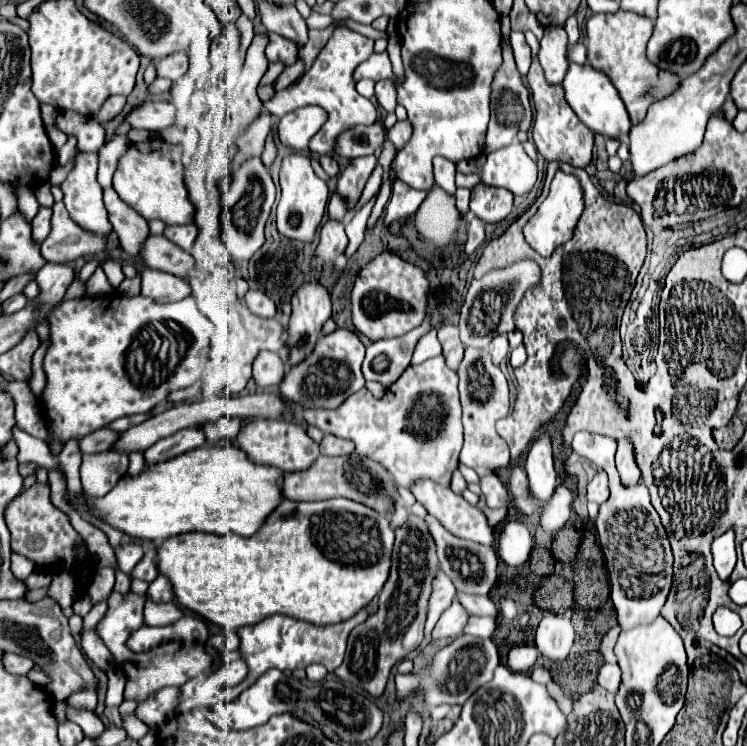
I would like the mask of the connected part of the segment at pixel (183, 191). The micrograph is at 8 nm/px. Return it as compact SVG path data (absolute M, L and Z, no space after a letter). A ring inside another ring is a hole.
M163 139L133 143L119 159L117 171L113 175L113 189L147 221L159 219L165 225L187 225L195 219L195 205L189 201L189 193L183 181L181 145L171 145Z

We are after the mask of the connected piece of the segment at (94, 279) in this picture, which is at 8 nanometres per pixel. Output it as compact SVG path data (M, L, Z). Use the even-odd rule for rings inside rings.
M101 267L95 269L95 273L91 275L91 279L87 281L87 295L107 295L111 293L111 285L107 283L107 277L103 273Z

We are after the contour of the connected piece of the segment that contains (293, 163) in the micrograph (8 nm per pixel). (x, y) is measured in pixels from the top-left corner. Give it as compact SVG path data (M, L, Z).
M291 153L283 157L279 171L281 201L277 205L277 229L289 239L299 239L303 243L313 241L315 231L325 215L329 203L329 189L323 179L319 179L311 167L311 161L305 153Z

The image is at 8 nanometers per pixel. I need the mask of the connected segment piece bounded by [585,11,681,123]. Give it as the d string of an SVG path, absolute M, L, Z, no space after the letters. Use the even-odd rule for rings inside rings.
M629 11L597 13L591 15L585 31L587 31L587 61L593 69L605 73L611 79L611 83L619 91L619 97L625 103L631 123L639 123L639 119L643 119L647 107L655 103L655 99L663 99L663 95L669 95L671 91L675 91L675 87L679 87L681 77L675 77L667 71L659 71L653 63L647 63L645 47L653 31L651 19Z

